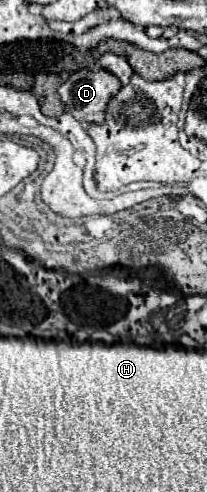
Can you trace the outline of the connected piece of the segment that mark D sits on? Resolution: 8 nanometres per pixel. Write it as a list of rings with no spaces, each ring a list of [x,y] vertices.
[[[82,68],[78,72],[72,72],[70,78],[58,88],[58,94],[62,98],[62,102],[66,104],[68,112],[78,120],[78,122],[102,122],[104,120],[104,110],[106,110],[106,104],[108,100],[120,90],[120,82],[118,78],[114,78],[114,74],[110,74],[108,70],[88,70],[88,68]]]

